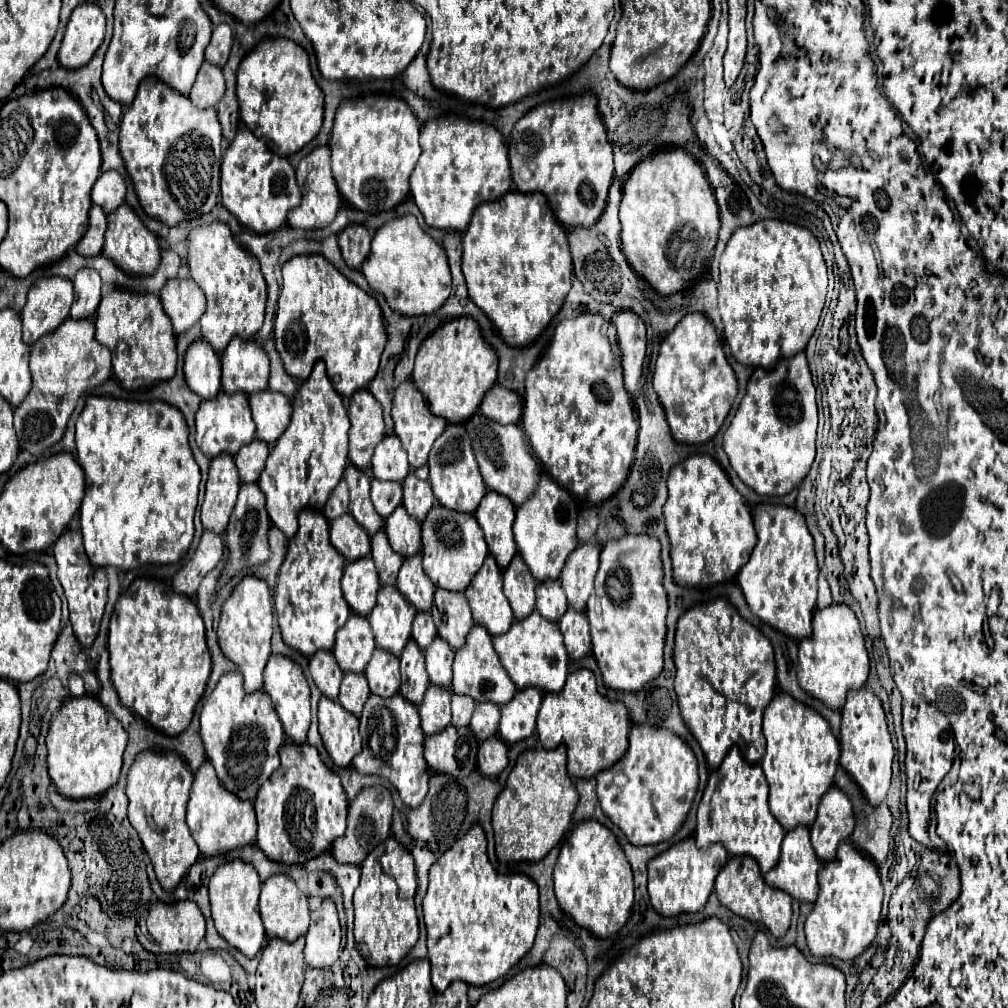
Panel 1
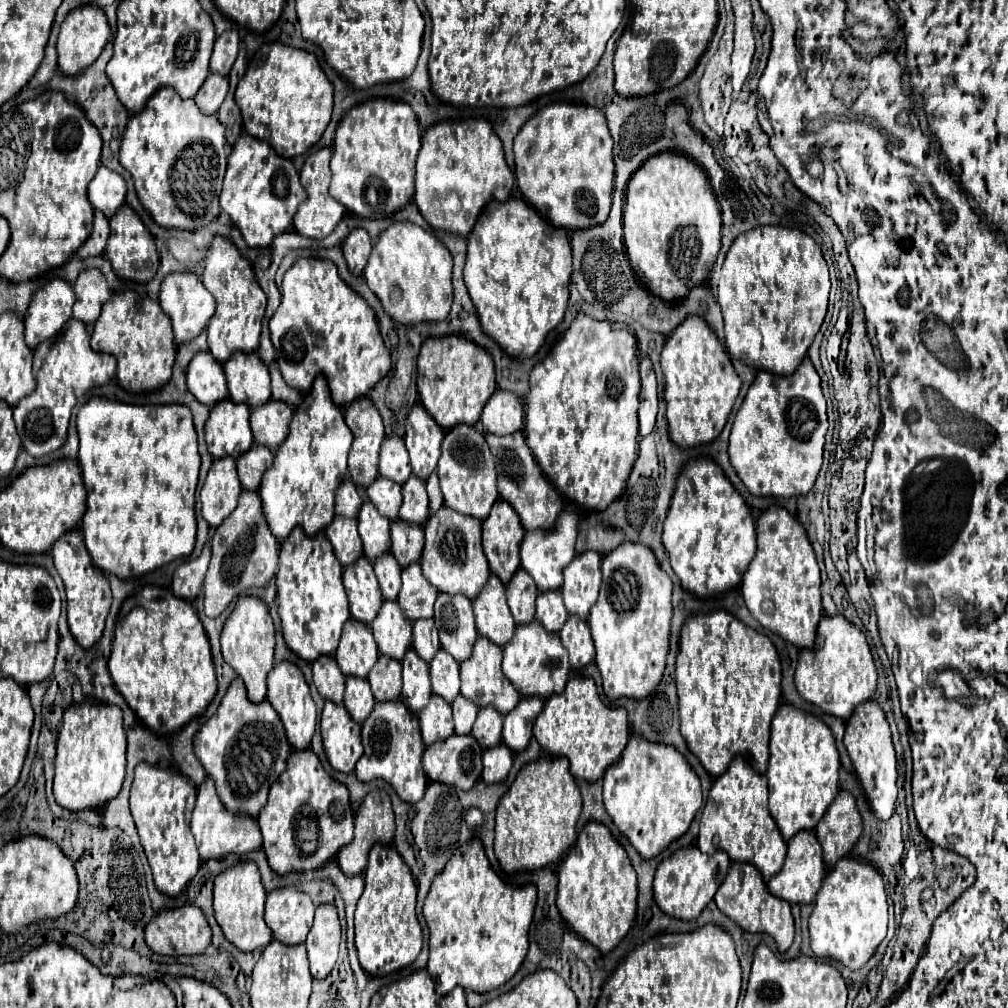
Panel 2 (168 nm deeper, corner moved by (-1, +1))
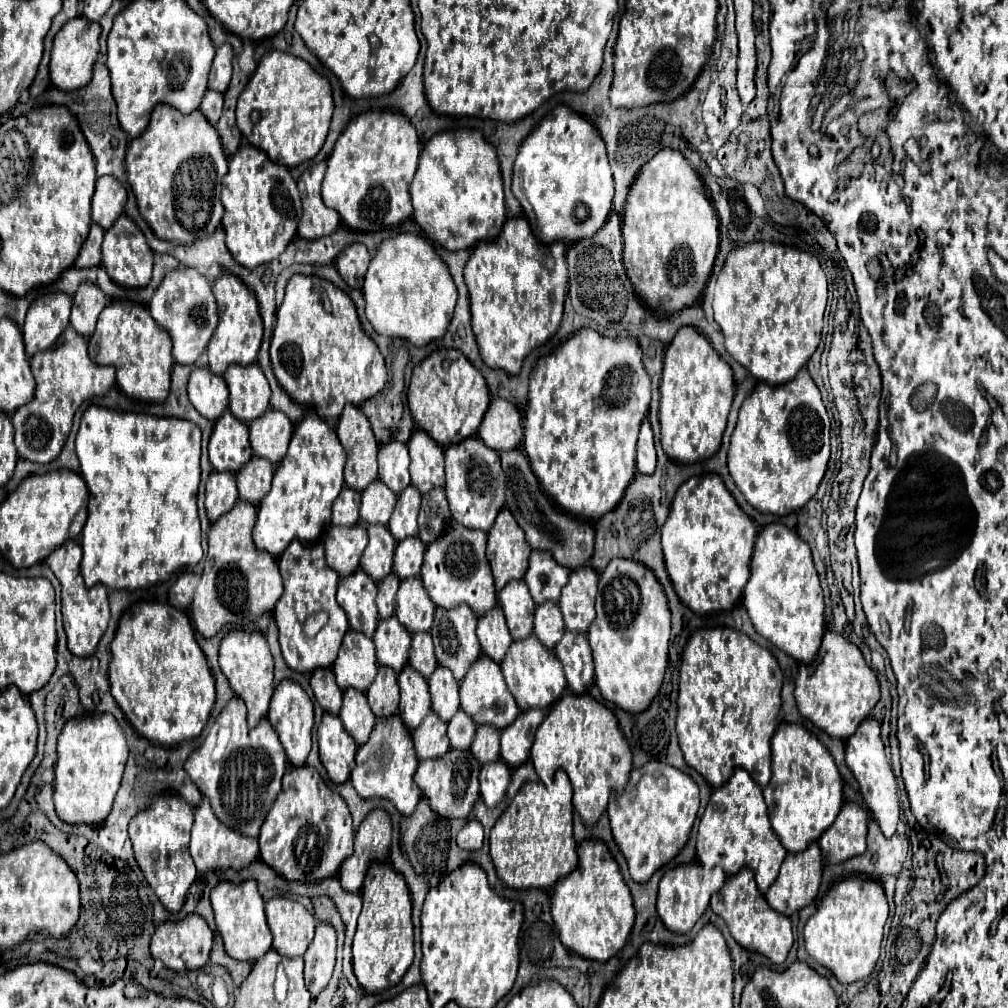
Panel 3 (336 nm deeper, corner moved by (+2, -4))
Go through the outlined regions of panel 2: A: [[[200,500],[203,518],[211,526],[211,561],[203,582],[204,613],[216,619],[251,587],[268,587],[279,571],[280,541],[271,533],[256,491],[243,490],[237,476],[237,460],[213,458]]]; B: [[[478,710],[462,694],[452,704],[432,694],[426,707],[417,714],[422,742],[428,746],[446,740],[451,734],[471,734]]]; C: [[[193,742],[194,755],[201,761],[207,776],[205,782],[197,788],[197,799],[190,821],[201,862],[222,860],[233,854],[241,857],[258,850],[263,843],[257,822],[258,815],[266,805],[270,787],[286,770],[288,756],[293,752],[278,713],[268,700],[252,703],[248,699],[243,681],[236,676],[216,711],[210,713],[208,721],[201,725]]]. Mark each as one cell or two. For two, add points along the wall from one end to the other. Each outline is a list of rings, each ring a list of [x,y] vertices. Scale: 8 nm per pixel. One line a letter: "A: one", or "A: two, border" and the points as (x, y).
A: two, border (243, 490), (237, 497), (236, 505), (229, 514), (212, 529)
B: two, border (451, 704), (450, 708), (455, 733)
C: two, border (206, 777), (214, 783), (219, 799), (230, 811), (237, 814), (246, 814), (256, 820)

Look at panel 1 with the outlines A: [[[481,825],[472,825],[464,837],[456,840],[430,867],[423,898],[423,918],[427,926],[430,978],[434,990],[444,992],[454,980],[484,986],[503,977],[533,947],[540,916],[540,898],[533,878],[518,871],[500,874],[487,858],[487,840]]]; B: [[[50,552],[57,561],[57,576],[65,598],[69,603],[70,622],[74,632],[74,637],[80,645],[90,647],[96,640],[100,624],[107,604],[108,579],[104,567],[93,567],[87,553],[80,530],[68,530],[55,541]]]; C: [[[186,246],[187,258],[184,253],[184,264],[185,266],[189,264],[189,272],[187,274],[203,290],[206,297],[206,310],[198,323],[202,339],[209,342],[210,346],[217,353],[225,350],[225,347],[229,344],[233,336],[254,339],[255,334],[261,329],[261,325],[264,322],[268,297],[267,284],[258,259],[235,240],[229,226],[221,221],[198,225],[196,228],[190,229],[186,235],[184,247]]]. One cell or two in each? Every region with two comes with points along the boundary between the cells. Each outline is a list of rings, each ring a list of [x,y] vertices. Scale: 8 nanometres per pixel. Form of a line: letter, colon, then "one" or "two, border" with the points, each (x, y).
A: one
B: one
C: one

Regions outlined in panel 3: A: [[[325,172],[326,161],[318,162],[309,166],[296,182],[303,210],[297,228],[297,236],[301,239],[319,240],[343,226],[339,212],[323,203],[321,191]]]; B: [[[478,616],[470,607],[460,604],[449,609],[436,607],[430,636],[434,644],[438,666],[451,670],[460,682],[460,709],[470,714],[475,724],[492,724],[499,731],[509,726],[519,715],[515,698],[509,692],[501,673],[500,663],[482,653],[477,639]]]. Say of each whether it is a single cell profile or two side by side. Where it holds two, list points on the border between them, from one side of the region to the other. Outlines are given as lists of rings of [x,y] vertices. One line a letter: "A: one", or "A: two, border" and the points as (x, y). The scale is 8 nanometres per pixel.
A: one
B: two, border (481, 652), (467, 670), (461, 682)

